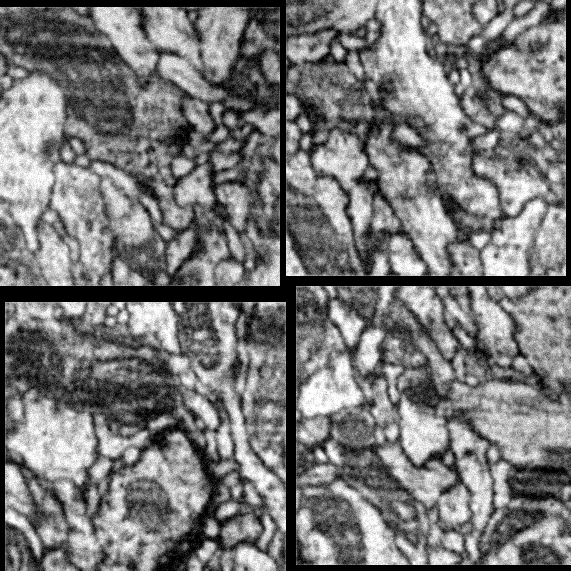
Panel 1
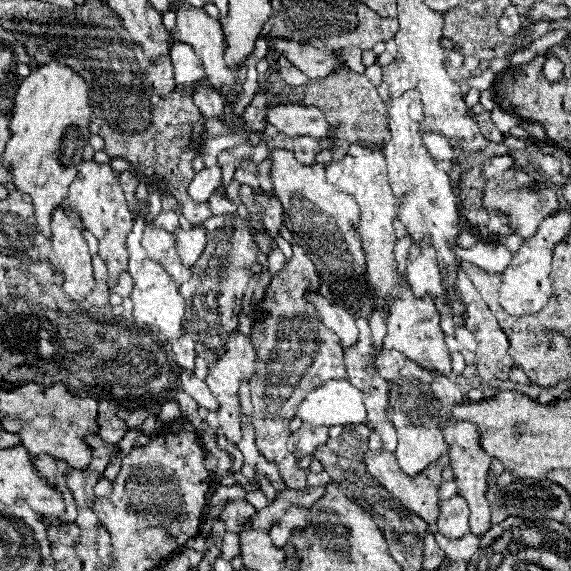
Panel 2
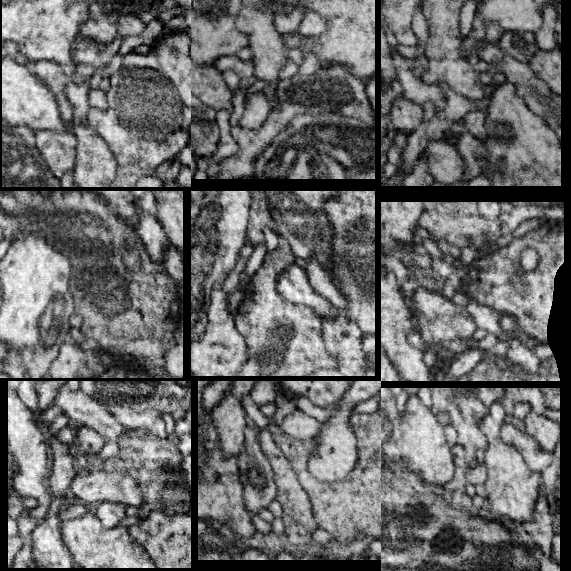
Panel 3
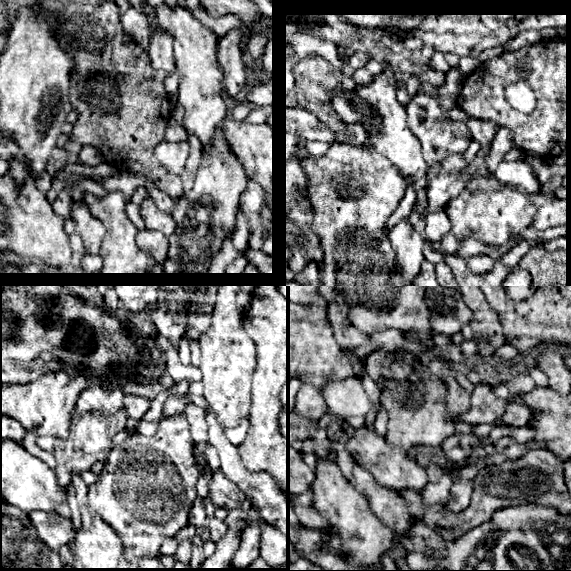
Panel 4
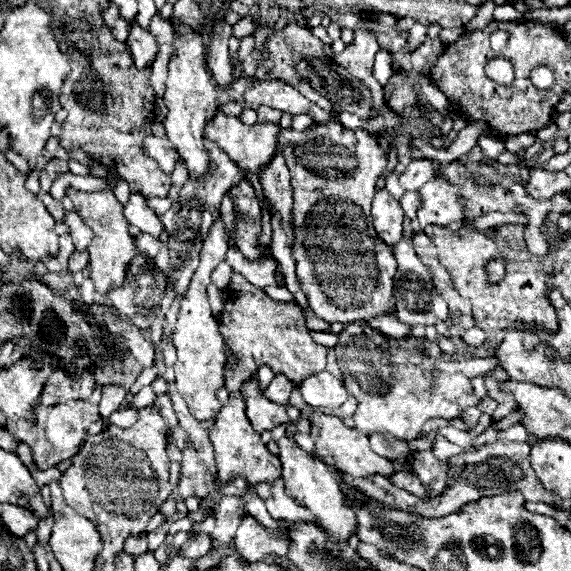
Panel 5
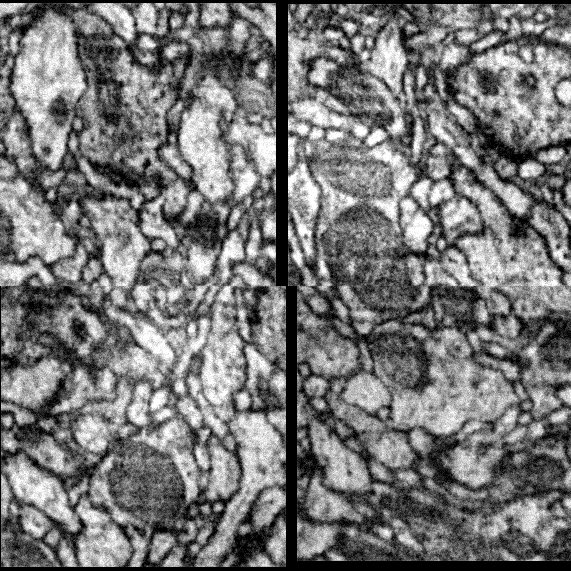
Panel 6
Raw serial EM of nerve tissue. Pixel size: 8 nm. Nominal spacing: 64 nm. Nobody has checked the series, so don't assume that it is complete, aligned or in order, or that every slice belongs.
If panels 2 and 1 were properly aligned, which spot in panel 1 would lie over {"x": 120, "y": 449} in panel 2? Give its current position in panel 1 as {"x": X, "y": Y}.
{"x": 116, "y": 460}

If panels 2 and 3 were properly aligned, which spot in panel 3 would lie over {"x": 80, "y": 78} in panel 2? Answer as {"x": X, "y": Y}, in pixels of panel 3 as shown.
{"x": 57, "y": 261}

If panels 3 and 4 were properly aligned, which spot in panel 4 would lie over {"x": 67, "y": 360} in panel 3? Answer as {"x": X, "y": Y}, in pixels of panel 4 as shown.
{"x": 61, "y": 160}

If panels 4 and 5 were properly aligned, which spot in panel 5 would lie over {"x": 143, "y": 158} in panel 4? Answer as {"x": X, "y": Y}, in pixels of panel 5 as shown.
{"x": 131, "y": 160}

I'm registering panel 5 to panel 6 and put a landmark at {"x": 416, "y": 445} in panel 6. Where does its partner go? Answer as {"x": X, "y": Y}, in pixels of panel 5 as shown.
{"x": 379, "y": 446}

